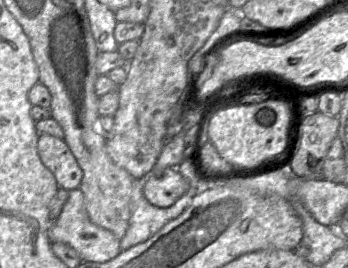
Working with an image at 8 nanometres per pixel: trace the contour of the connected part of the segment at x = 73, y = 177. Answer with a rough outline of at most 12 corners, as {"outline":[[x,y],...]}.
{"outline":[[40,134],[37,150],[59,188],[79,188],[83,172],[63,139]]}

